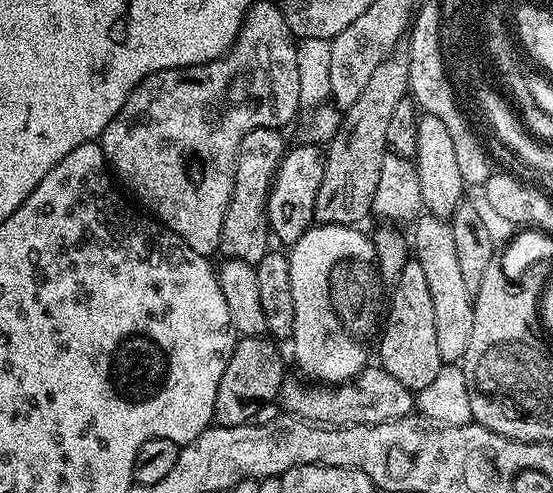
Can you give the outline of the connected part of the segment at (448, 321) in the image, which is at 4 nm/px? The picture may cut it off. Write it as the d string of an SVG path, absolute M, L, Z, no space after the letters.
M424 212L415 219L414 225L416 227L410 233L414 243L414 260L422 264L422 272L426 272L426 285L430 288L430 300L434 303L438 356L441 363L456 364L463 359L466 347L470 345L470 335L474 329L474 296L466 288L462 277L451 221Z

